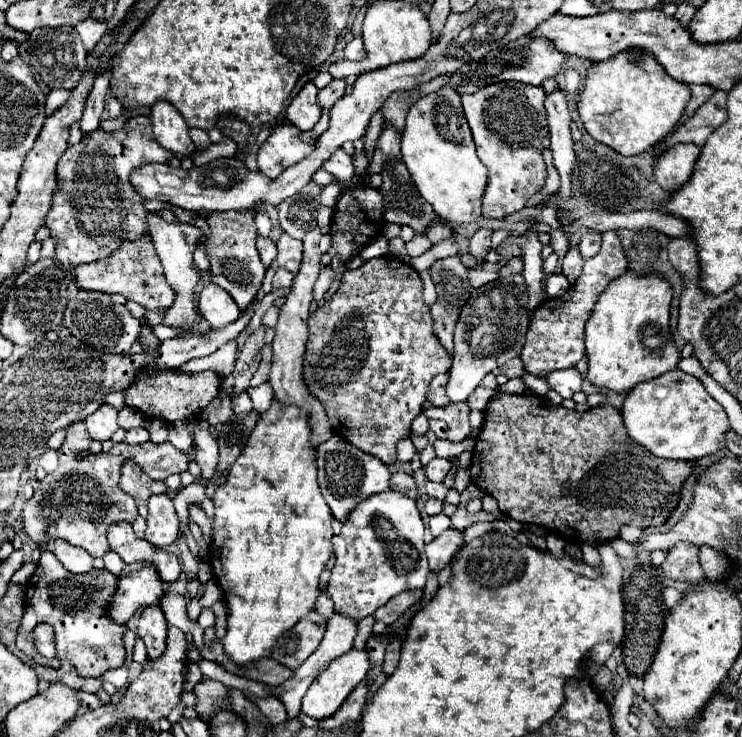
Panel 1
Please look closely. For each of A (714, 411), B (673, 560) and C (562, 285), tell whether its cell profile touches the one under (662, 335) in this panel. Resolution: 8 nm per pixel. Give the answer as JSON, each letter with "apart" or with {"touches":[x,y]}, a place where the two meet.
{"A":{"touches":[649,379]},"B":"apart","C":"apart"}

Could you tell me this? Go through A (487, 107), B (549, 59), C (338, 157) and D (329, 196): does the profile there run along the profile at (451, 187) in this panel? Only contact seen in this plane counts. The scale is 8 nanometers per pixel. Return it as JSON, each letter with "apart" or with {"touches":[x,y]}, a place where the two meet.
{"A":{"touches":[476,154]},"B":{"touches":[454,89]},"C":"apart","D":"apart"}

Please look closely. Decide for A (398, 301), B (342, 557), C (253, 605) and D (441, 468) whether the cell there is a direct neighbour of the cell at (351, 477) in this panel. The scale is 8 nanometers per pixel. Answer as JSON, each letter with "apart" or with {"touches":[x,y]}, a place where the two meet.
{"A":{"touches":[361,449]},"B":{"touches":[363,500]},"C":{"touches":[319,486]},"D":"apart"}

